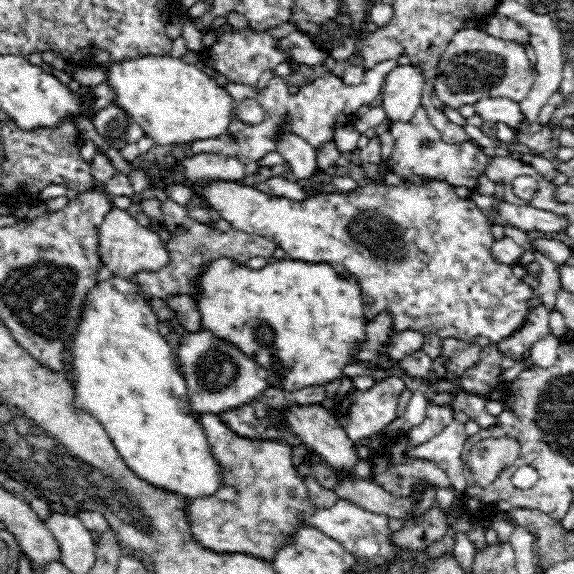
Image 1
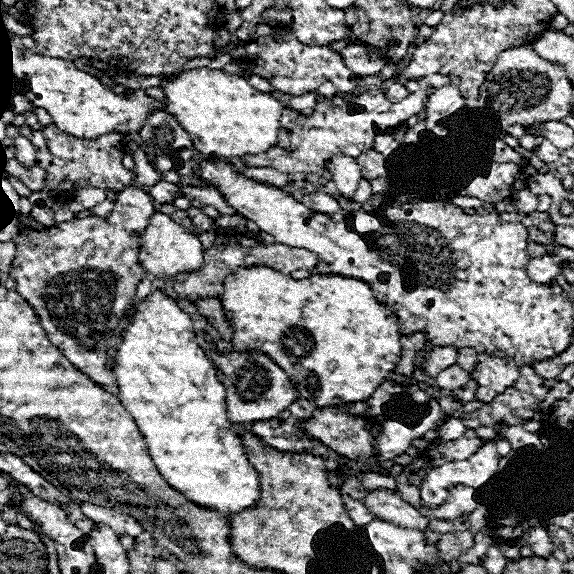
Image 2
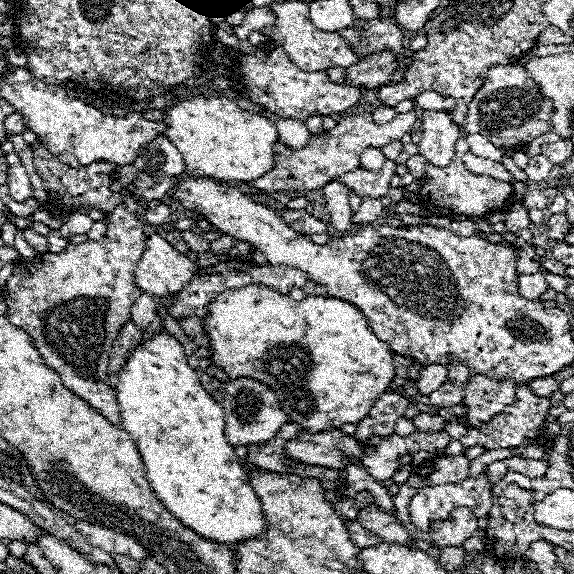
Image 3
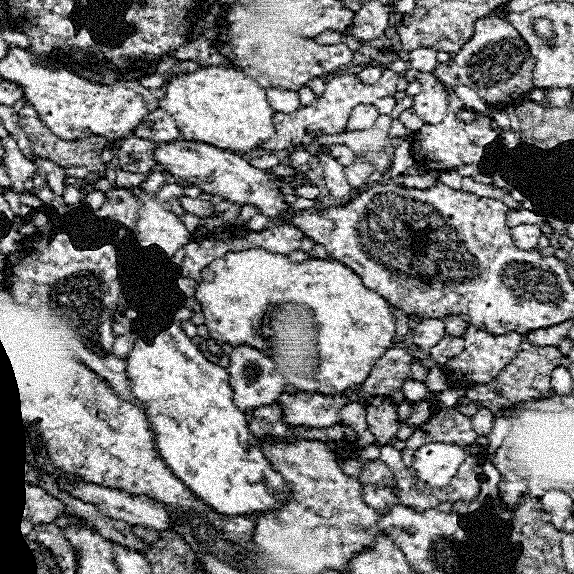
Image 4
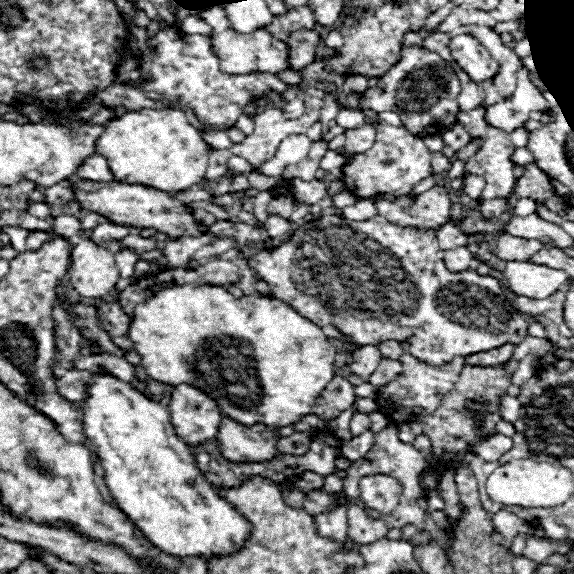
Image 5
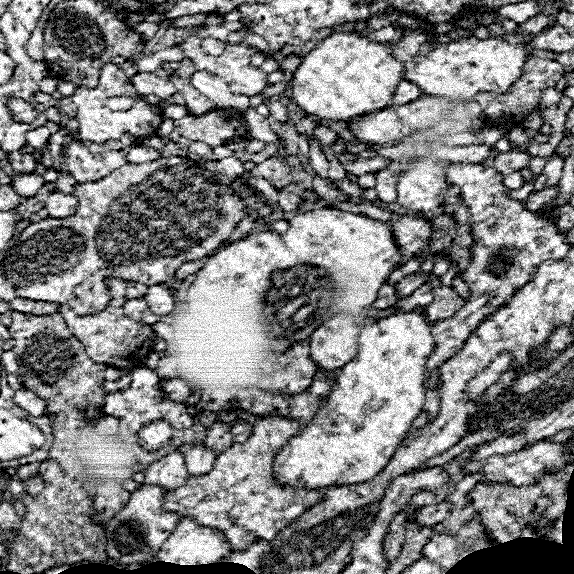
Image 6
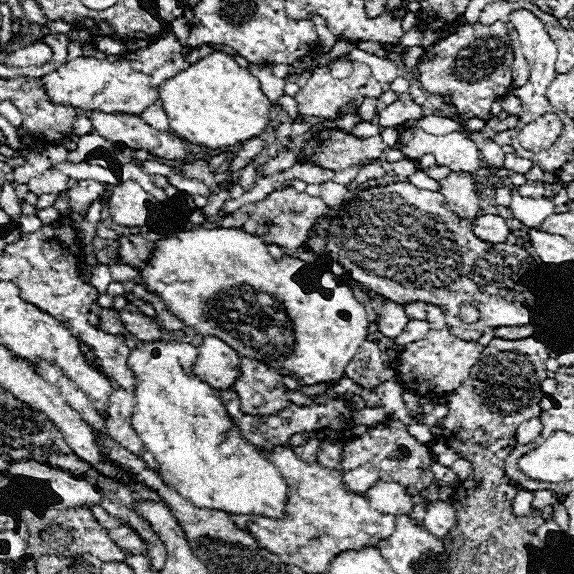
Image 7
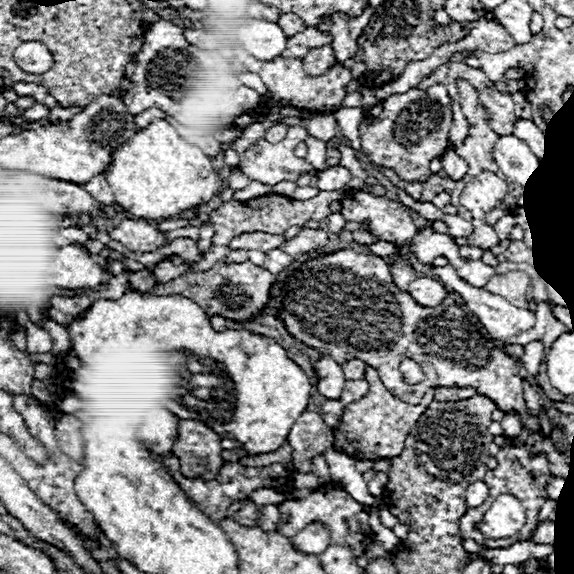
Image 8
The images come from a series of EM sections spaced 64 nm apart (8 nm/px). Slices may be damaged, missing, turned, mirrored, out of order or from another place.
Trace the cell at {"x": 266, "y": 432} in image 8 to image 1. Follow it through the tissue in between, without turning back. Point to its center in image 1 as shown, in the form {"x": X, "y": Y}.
{"x": 302, "y": 321}

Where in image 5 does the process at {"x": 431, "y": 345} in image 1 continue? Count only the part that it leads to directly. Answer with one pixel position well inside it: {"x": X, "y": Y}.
{"x": 390, "y": 349}

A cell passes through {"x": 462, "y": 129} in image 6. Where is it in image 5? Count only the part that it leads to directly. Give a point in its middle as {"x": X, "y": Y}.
{"x": 60, "y": 198}

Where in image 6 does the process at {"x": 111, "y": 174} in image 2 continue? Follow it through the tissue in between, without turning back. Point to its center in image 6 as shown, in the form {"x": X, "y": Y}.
{"x": 511, "y": 109}

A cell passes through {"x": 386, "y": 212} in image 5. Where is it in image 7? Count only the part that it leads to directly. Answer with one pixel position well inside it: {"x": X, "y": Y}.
{"x": 463, "y": 195}

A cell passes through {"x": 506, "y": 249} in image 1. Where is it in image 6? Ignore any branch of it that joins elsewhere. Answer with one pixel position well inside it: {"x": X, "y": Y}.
{"x": 61, "y": 206}

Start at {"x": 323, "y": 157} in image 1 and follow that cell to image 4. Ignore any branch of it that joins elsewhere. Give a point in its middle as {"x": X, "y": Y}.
{"x": 360, "y": 142}

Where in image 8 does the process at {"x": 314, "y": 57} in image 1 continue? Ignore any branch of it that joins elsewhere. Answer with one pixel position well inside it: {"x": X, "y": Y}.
{"x": 318, "y": 62}

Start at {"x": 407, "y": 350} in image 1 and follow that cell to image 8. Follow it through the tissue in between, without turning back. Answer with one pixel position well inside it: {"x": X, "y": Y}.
{"x": 331, "y": 379}

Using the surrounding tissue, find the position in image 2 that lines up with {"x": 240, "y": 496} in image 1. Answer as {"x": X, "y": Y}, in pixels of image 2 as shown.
{"x": 272, "y": 506}

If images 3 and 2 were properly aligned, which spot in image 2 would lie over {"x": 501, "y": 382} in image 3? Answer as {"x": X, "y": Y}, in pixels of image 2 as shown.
{"x": 507, "y": 365}

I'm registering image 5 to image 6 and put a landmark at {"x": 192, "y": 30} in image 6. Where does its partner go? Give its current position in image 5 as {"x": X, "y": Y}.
{"x": 309, "y": 93}

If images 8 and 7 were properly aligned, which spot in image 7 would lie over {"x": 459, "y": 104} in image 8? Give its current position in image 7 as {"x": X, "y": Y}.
{"x": 522, "y": 43}

